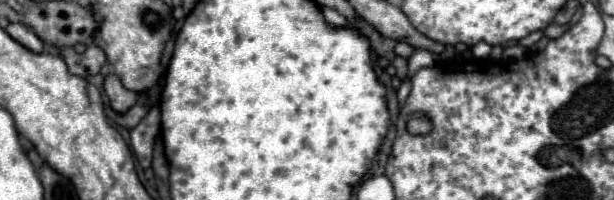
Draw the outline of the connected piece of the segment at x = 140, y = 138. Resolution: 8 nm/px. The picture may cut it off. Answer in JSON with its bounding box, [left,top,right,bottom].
[130,107,160,169]

